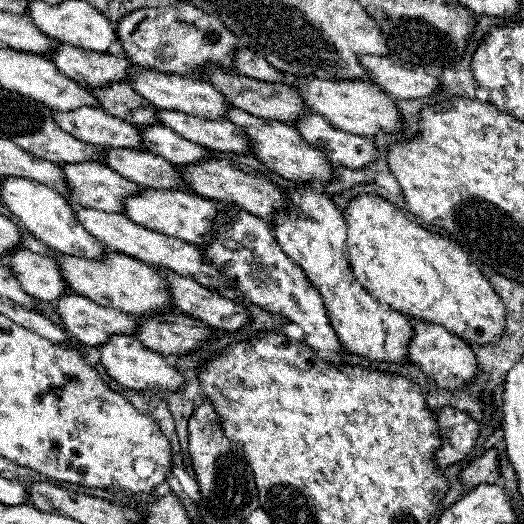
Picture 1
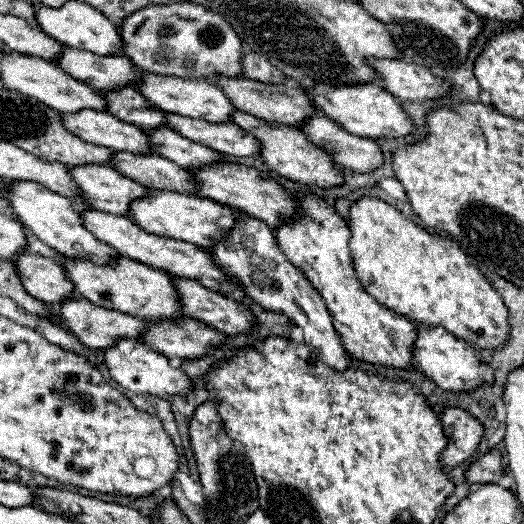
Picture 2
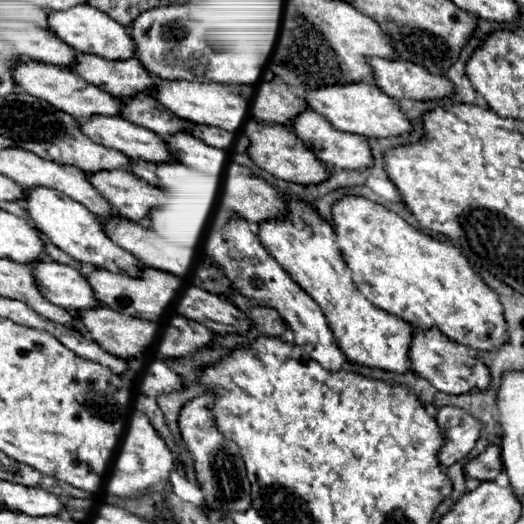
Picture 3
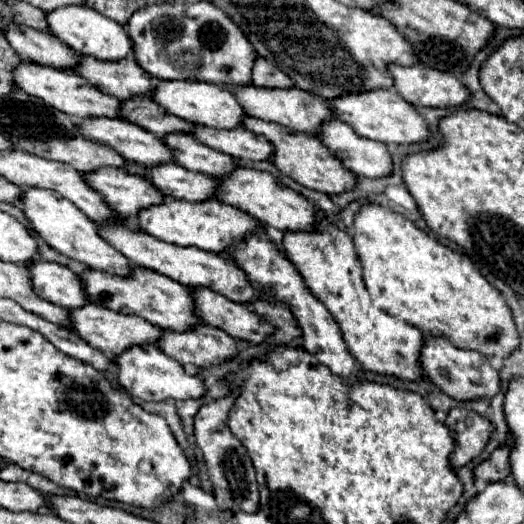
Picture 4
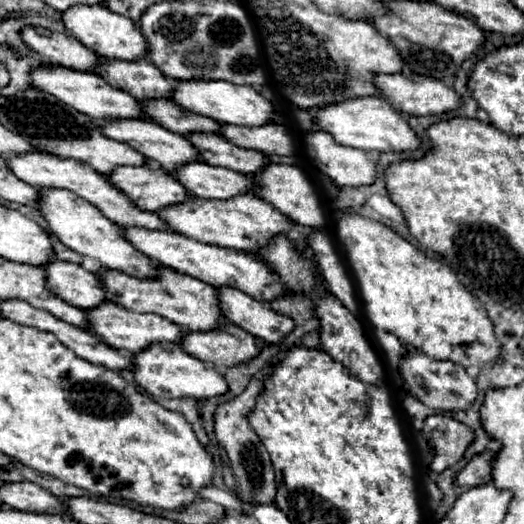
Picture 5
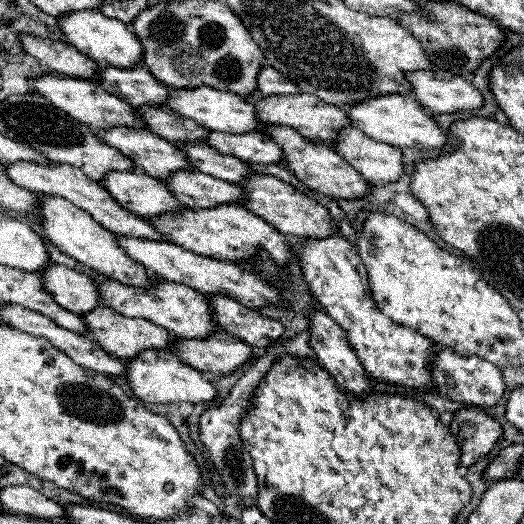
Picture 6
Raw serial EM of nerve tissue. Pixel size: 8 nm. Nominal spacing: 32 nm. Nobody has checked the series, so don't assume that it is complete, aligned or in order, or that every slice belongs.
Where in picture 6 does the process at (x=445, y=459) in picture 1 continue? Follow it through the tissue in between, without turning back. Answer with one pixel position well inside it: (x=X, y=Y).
(x=479, y=432)

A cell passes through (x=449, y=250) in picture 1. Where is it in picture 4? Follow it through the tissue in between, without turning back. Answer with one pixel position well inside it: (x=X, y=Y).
(x=410, y=276)

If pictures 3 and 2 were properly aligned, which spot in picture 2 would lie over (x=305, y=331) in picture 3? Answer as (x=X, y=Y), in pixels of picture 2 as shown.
(x=314, y=334)

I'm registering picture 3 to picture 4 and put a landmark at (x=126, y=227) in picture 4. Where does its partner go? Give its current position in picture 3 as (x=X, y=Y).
(x=141, y=231)

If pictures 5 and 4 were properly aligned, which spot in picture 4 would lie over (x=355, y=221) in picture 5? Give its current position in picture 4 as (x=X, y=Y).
(x=377, y=215)

